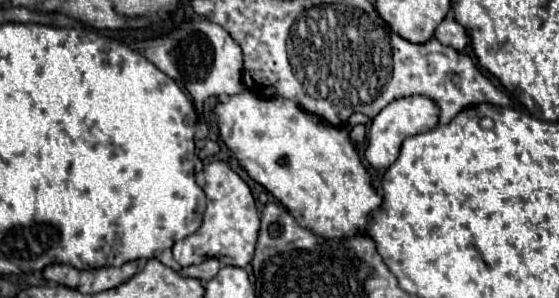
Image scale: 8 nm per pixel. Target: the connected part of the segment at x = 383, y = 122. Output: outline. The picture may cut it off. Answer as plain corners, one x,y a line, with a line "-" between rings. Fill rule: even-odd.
414,95
414,97
402,97
386,105
370,125
368,135
368,147
366,147
366,159
376,169
386,169
394,163
394,157
398,157
398,149
402,147
402,141
406,137
412,137
414,133
426,133
438,125
438,105
430,101
430,97

